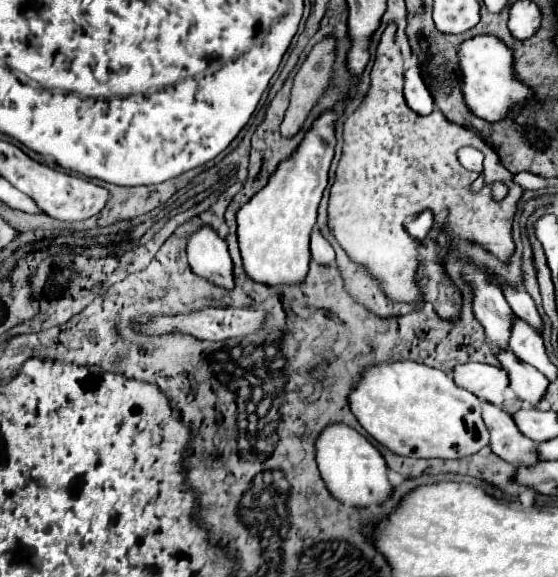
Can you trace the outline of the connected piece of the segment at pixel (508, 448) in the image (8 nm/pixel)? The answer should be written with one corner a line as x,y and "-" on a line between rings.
484,403
482,417
490,431
490,447
500,459
512,465
526,465
526,467
542,461
540,455
536,455
538,443
532,443
532,439
520,435
514,419
506,411
490,403

